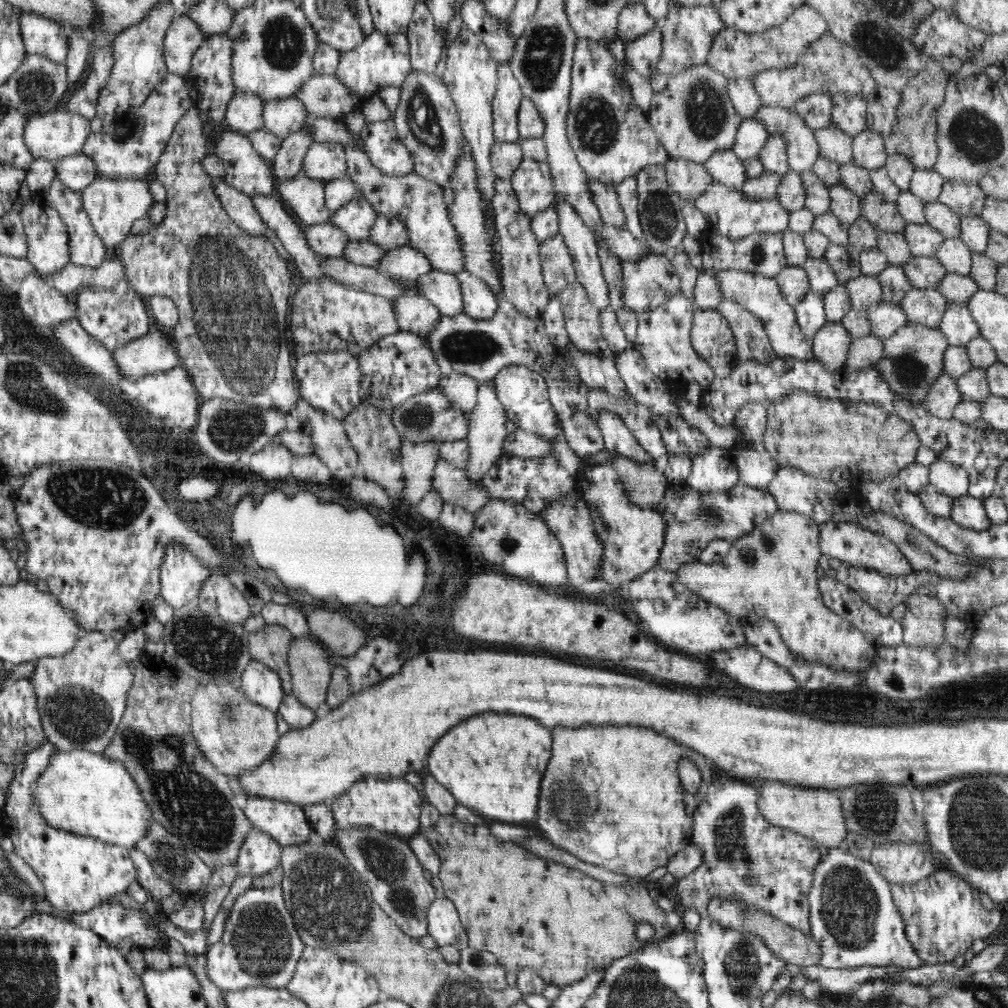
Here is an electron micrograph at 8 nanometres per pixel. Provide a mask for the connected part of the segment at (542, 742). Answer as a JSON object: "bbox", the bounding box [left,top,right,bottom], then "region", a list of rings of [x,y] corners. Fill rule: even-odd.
{"bbox":[425,713,552,826],"region":[[[483,713],[454,726],[432,746],[425,767],[439,784],[478,815],[517,826],[534,825],[540,780],[552,756],[551,730],[536,719],[511,713]]]}

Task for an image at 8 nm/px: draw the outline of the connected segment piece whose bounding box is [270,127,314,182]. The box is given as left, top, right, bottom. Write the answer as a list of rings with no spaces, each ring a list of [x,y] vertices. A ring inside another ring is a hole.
[[[303,127],[300,131],[293,132],[288,138],[283,139],[274,156],[274,162],[270,163],[276,182],[292,179],[301,172],[306,151],[312,143],[314,142],[311,132]]]

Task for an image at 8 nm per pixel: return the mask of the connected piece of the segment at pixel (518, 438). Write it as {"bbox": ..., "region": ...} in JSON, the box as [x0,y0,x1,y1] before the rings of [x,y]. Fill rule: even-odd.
{"bbox":[503,429,553,459],"region":[[[522,429],[507,435],[503,442],[503,454],[510,457],[539,459],[553,453],[553,446],[548,439]]]}

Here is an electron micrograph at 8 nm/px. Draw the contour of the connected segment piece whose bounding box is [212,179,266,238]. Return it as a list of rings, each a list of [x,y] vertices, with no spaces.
[[[212,181],[212,189],[216,200],[222,205],[228,216],[243,231],[256,238],[263,237],[263,231],[266,228],[263,218],[254,209],[254,203],[250,197],[236,190],[226,182]]]

